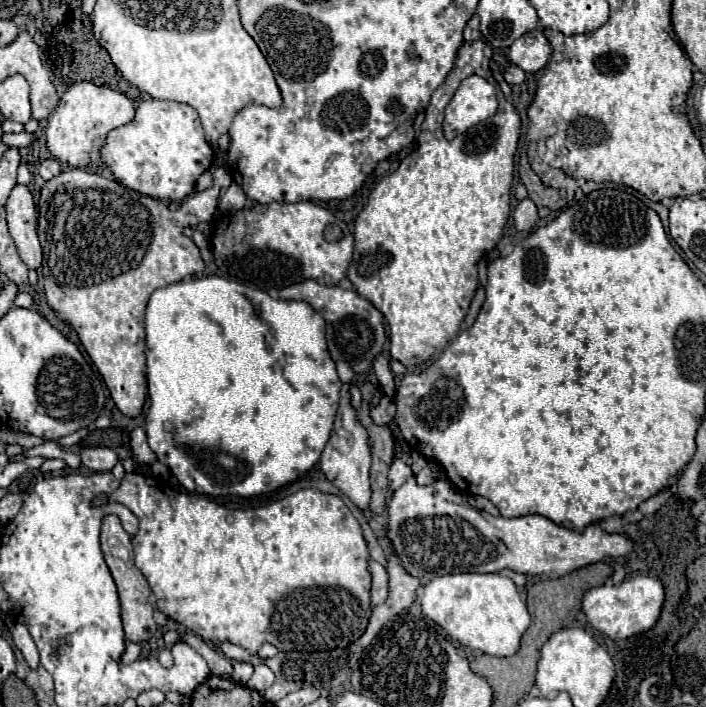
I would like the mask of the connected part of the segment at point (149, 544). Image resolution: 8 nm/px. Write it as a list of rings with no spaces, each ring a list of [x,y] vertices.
[[[125,474],[121,480],[121,486],[109,496],[115,502],[121,502],[127,506],[137,518],[139,518],[139,532],[133,536],[133,552],[135,552],[135,566],[143,572],[145,580],[149,582],[151,592],[157,598],[159,610],[185,626],[187,630],[201,636],[205,642],[217,642],[217,640],[229,640],[233,644],[243,646],[249,652],[257,652],[261,644],[269,642],[277,646],[279,650],[299,650],[299,652],[321,652],[321,650],[333,650],[333,648],[345,648],[351,642],[355,642],[371,616],[371,600],[369,600],[369,588],[371,588],[371,576],[367,572],[369,562],[369,550],[361,534],[361,526],[351,514],[351,510],[343,504],[339,496],[323,494],[317,488],[303,488],[295,494],[277,500],[269,506],[261,506],[250,509],[232,510],[224,505],[216,503],[207,496],[197,496],[189,492],[173,491],[159,479],[143,474]]]

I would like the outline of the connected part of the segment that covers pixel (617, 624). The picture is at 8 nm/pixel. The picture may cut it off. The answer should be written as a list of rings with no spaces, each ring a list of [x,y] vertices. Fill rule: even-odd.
[[[635,576],[625,578],[621,584],[603,584],[597,588],[589,588],[583,594],[583,612],[595,630],[613,640],[623,640],[647,632],[657,622],[663,598],[665,594],[661,580],[649,576]]]

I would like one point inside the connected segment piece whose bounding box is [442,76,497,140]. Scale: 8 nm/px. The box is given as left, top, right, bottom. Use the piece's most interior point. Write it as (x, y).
(475, 101)

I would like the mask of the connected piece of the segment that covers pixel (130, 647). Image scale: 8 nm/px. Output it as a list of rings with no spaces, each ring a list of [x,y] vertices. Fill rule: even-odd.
[[[127,642],[127,644],[125,644],[125,652],[121,654],[121,662],[123,662],[123,664],[131,664],[131,662],[135,662],[137,656],[139,656],[139,652],[141,652],[141,646],[139,646],[139,644]]]

